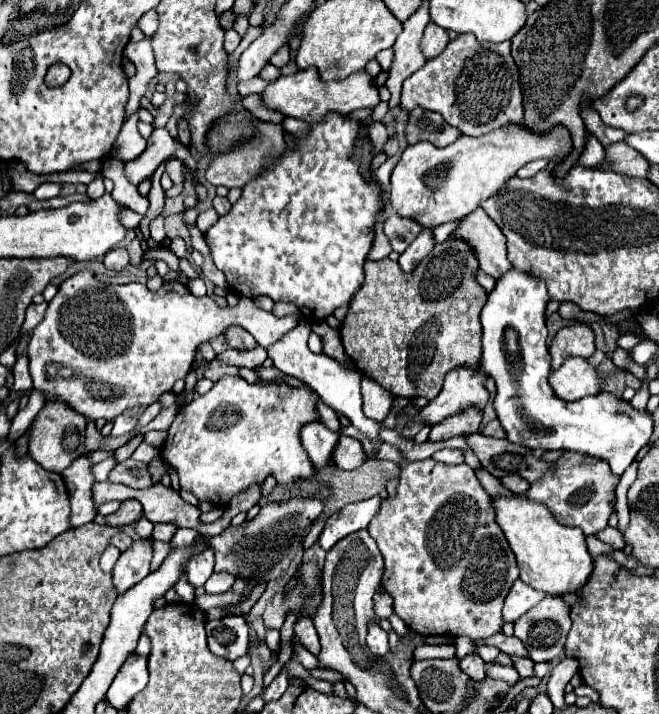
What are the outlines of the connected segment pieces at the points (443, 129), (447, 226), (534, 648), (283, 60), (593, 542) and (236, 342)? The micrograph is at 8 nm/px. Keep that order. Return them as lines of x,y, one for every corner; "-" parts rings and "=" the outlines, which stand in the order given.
413,109
407,117
405,137
409,145
419,141
429,141
435,147
445,147
459,137
459,129
447,125
439,113
431,113
427,109
=
461,219
445,223
432,229
433,236
436,243
441,243
452,233
452,231
459,225
=
545,597
539,605
535,605
529,613
519,617
515,621
515,637
519,637
527,649
529,659
537,661
557,661
565,651
565,639
571,629
571,617
569,617
569,605
561,597
=
285,45
273,55
270,63
275,65
277,68
285,66
290,61
290,48
288,45
=
589,535
587,537
587,547
589,547
589,553
595,557
595,555
601,555
601,553
607,553
611,551
611,547
607,543
603,543
601,539
597,539
595,535
=
235,325
235,329
227,329
225,339
227,339
227,345
233,347
233,349
253,349
253,347
257,347
257,341
245,329
239,329
237,325

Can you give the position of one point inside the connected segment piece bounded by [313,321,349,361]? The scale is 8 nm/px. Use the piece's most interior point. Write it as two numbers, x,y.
332,346

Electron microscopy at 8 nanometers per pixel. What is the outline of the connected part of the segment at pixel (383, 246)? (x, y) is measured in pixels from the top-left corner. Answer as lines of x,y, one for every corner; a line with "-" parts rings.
377,223
375,225
375,243
373,243
373,249
369,255
389,255
391,253
391,245
383,233
383,223

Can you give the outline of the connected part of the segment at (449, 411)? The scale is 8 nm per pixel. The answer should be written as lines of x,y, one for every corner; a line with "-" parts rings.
471,367
453,369
445,377
441,393
423,407
419,419
423,419
427,425
435,425
445,417
459,413
471,405
483,409
489,399
485,381
487,375
483,371

